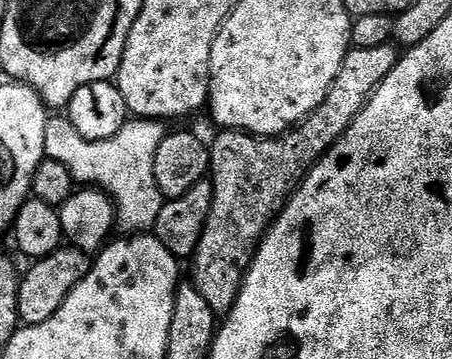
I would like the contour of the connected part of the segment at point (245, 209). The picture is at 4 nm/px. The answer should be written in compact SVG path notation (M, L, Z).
M394 43L364 48L353 46L345 54L345 62L341 62L341 70L337 70L337 78L333 78L333 86L329 94L325 94L325 102L294 128L281 136L266 138L223 130L215 141L210 141L209 179L213 186L213 206L201 242L197 242L197 250L189 258L189 280L217 314L226 314L235 305L243 275L276 215L291 199L293 186L298 185L320 156L324 156L339 141L341 134L351 128L353 118L357 118L367 105L367 97L389 78L400 55L400 49Z

